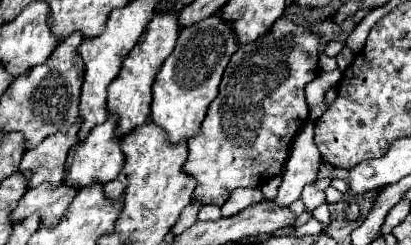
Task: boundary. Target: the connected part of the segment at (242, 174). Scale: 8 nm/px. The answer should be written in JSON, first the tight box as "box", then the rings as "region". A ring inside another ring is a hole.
{"box":[184,16,320,206],"region":[[[280,16],[274,26],[250,44],[242,44],[232,56],[228,70],[224,72],[224,82],[220,82],[220,94],[208,106],[208,114],[200,126],[200,134],[188,140],[188,160],[184,170],[198,180],[194,190],[194,200],[202,204],[222,206],[232,190],[240,186],[260,186],[268,178],[282,174],[282,166],[288,158],[292,138],[304,126],[308,118],[308,104],[304,100],[304,86],[312,82],[318,68],[318,48],[320,36],[310,32],[306,26],[294,24],[290,18]]]}

